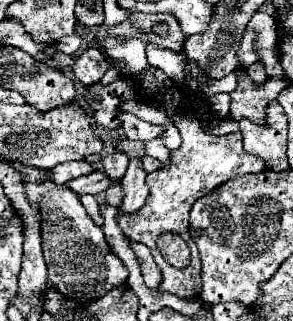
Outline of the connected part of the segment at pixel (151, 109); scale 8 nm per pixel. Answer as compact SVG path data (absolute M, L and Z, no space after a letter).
M131 99L131 101L123 101L119 105L121 111L129 111L133 113L135 117L143 119L143 121L149 121L149 123L157 123L157 125L165 125L165 135L171 137L171 139L165 139L165 147L175 151L179 145L181 145L181 137L179 137L179 131L177 127L173 125L171 117L159 109L159 105L155 103L147 103L147 101L137 101L137 99Z

